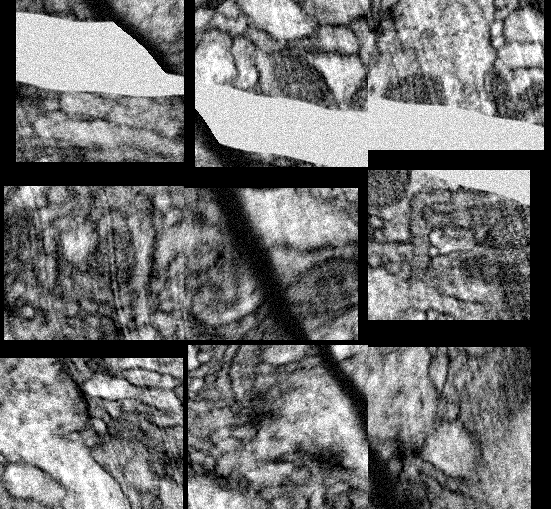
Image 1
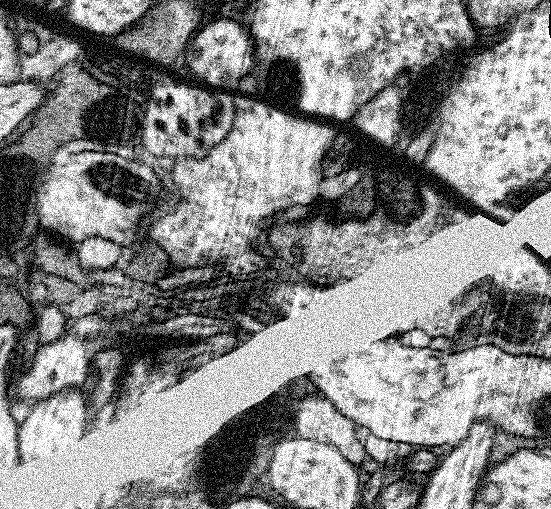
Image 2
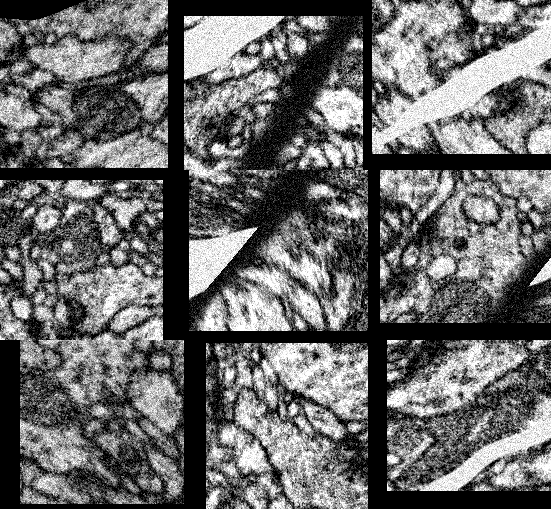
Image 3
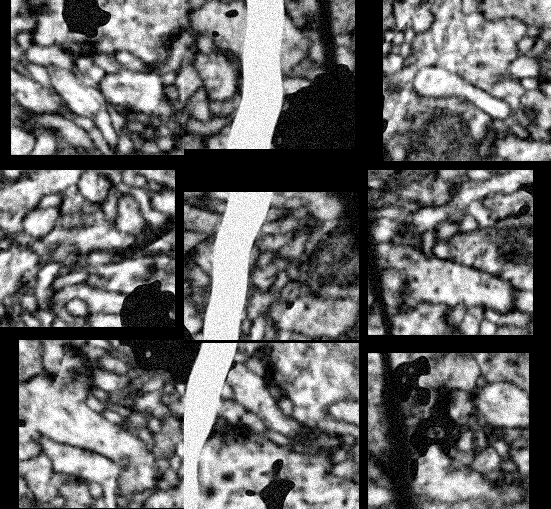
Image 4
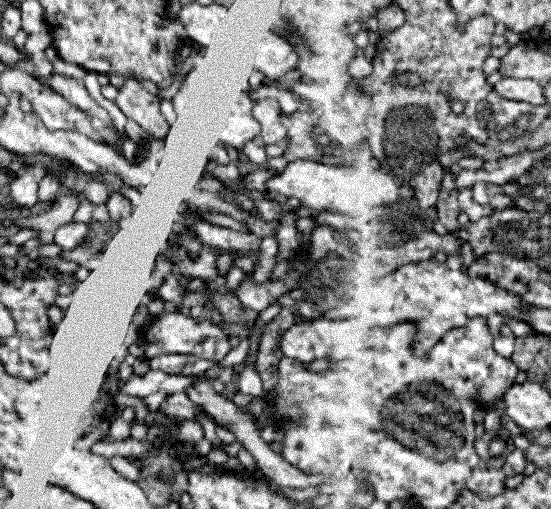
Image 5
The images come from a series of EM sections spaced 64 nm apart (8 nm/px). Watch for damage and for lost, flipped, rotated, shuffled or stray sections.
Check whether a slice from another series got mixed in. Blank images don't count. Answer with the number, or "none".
2

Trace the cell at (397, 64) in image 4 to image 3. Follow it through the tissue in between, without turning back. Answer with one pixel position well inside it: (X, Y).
(411, 255)

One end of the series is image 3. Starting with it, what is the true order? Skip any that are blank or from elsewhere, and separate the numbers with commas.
3, 1, 5, 4

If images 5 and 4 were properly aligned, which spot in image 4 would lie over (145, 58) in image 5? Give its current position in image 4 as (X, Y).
(144, 42)

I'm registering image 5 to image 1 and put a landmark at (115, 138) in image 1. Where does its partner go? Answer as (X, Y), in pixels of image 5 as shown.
(85, 156)

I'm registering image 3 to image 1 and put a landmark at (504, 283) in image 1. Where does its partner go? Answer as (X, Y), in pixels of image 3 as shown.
(357, 272)

